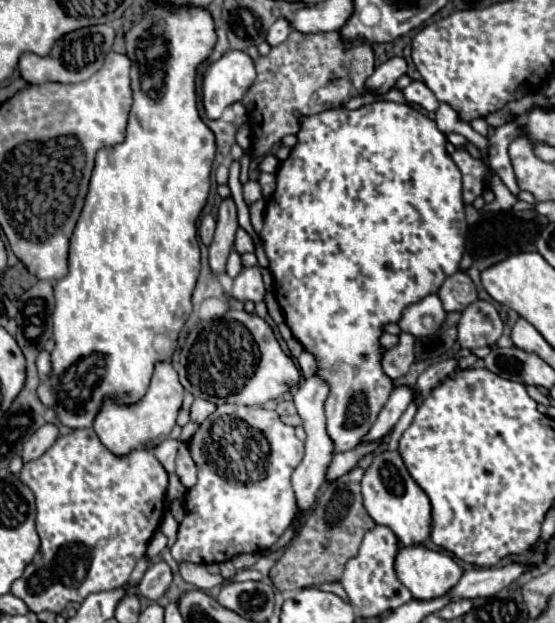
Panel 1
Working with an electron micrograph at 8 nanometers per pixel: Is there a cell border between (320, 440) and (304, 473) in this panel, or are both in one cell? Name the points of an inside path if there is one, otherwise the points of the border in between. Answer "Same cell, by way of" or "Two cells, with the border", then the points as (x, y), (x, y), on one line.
Same cell, by way of (316, 460)

